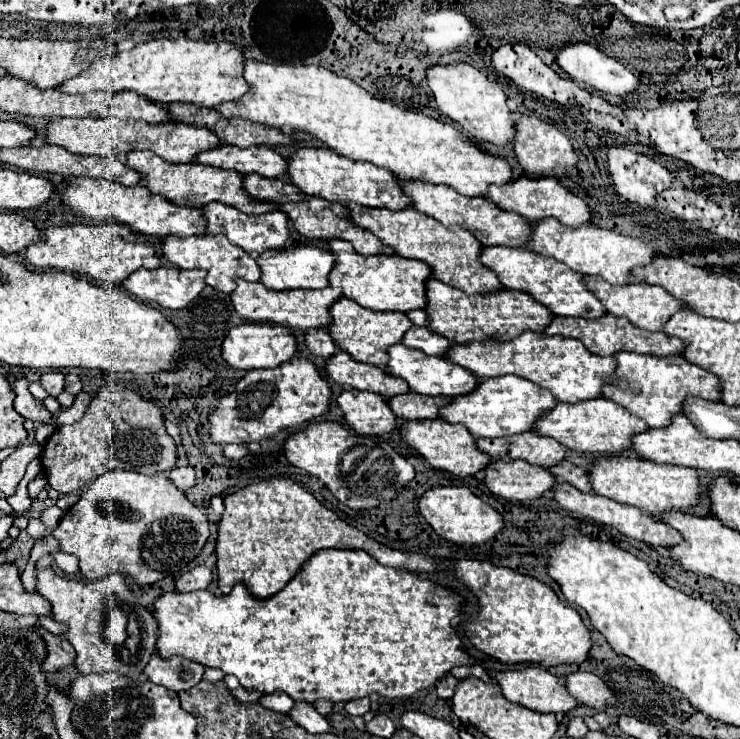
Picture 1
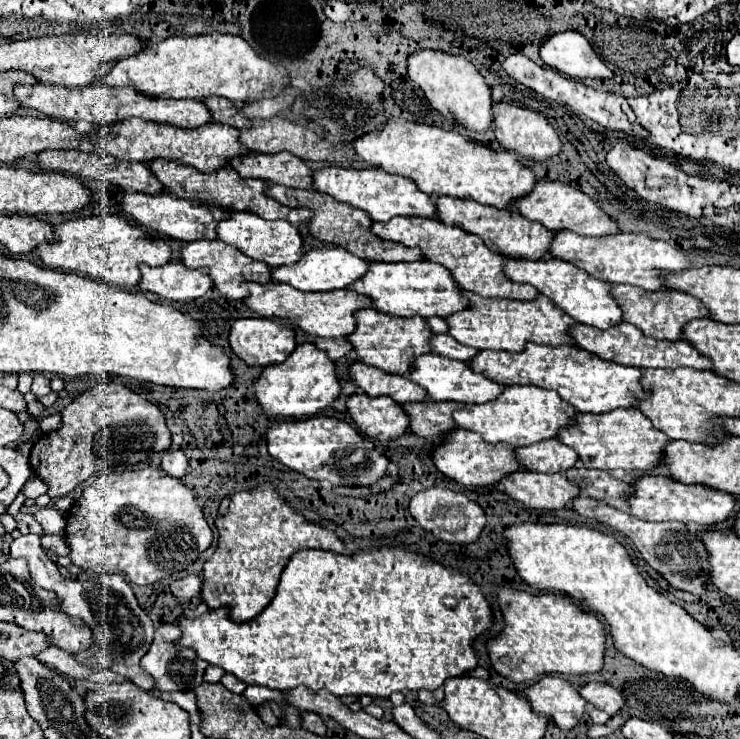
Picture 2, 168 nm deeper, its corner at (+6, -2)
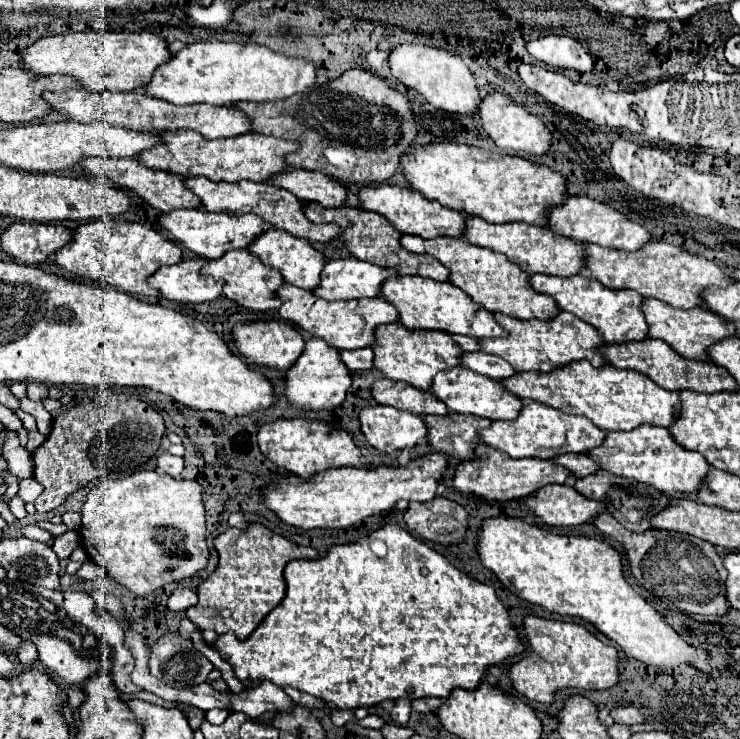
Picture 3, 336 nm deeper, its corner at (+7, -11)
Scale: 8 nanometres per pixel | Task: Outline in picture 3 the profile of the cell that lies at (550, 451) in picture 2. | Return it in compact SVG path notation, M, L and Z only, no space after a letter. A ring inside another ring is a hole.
M560 455L560 459L552 459L552 463L566 467L576 479L598 471L598 465L586 455Z

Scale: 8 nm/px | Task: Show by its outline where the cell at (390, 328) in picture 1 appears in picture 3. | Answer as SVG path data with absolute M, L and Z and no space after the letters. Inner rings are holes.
M400 323L390 325L378 325L374 333L374 367L386 377L394 381L406 381L416 389L428 391L432 385L432 379L438 371L446 371L456 367L462 355L462 349L448 337L448 333L442 331L412 331L402 327Z

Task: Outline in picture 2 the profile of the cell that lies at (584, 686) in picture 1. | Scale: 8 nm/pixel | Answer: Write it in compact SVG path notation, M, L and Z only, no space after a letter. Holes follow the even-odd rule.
M589 682L581 690L581 696L587 698L589 704L597 706L599 710L607 712L609 716L617 714L625 706L625 698L621 692L617 692L613 686L603 684L603 682Z

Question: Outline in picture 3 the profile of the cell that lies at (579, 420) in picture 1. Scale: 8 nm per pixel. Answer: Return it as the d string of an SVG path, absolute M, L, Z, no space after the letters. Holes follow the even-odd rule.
M644 425L636 427L636 431L608 431L608 439L586 455L596 461L604 473L634 479L666 493L694 493L710 469L700 453L678 445L666 427Z

